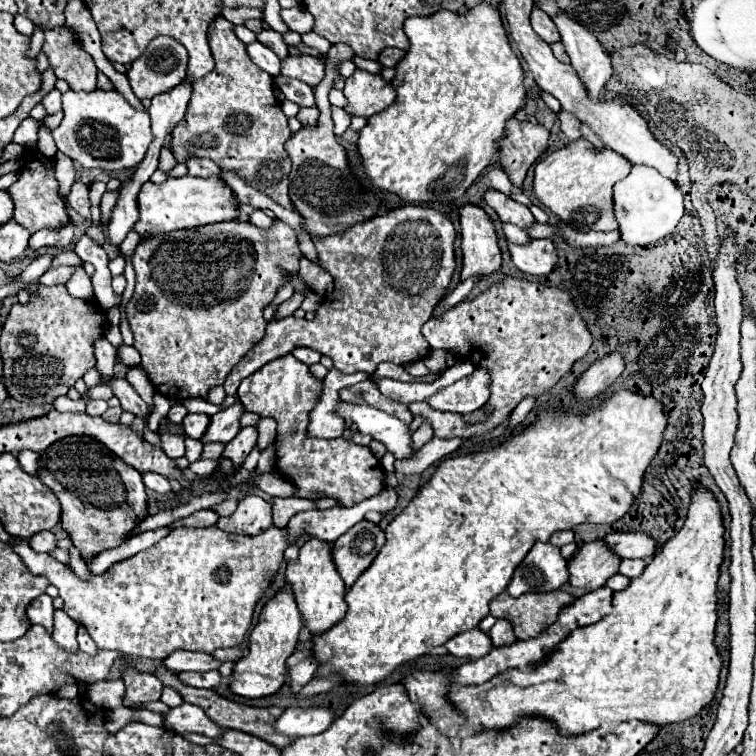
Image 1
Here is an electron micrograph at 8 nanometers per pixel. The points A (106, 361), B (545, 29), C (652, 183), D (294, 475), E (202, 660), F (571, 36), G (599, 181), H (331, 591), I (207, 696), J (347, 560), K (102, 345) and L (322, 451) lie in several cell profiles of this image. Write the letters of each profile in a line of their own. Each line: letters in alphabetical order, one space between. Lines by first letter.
A K
B
C
D L
E
F
G
H
I
J

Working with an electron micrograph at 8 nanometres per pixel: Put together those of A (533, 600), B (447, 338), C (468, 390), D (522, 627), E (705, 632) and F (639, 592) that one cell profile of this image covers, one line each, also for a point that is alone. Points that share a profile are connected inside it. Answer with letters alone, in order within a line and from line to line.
A D
B
C
E F

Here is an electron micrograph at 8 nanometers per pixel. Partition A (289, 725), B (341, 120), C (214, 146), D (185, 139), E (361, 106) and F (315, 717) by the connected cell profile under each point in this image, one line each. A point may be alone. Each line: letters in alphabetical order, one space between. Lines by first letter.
A F
B
C D
E

